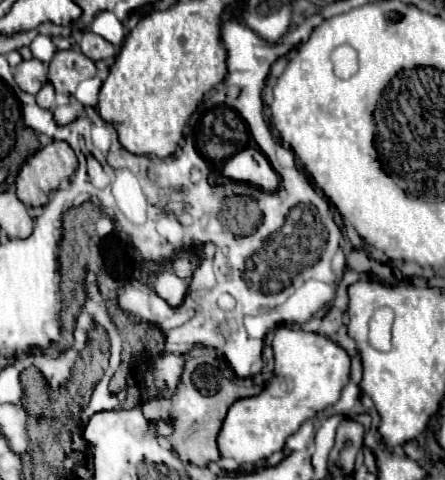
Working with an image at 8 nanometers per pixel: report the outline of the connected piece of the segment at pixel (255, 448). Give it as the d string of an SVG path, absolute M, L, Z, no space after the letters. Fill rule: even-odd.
M279 325L273 335L273 351L277 375L287 375L293 381L293 389L283 397L273 397L269 391L261 391L259 395L239 399L229 407L217 443L221 455L235 459L237 463L255 463L281 451L285 439L293 435L301 423L333 405L349 381L349 355L319 333ZM325 359L339 359L339 363Z

